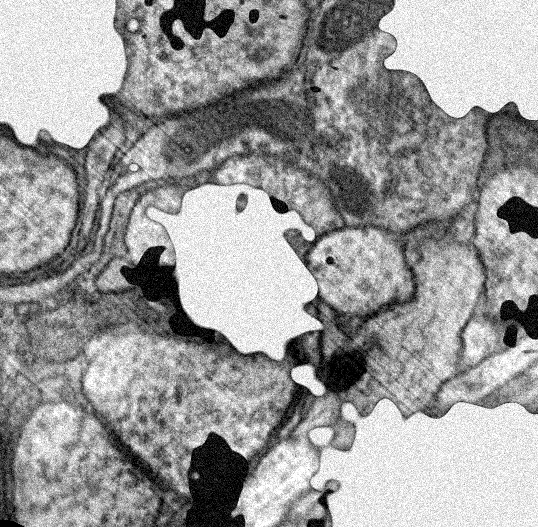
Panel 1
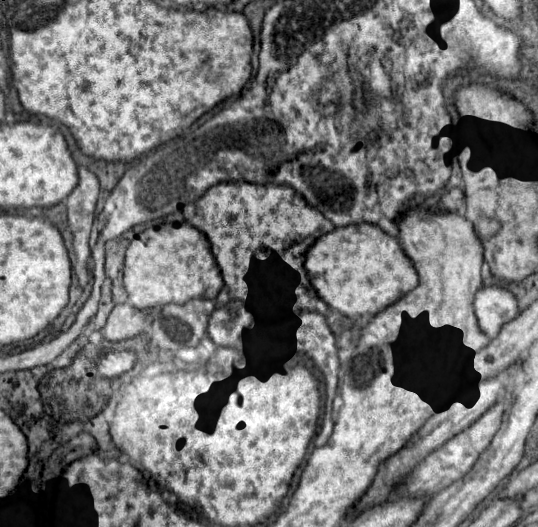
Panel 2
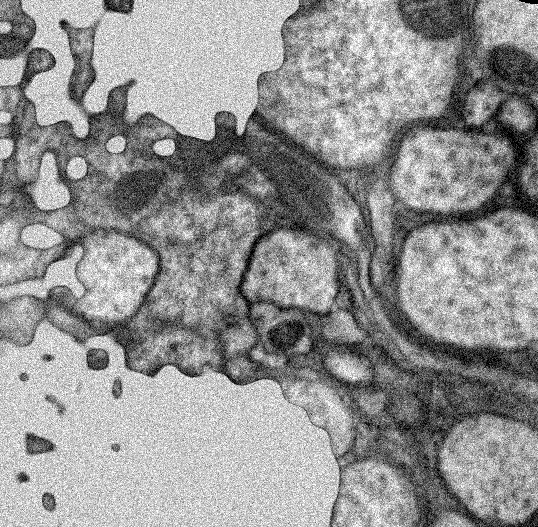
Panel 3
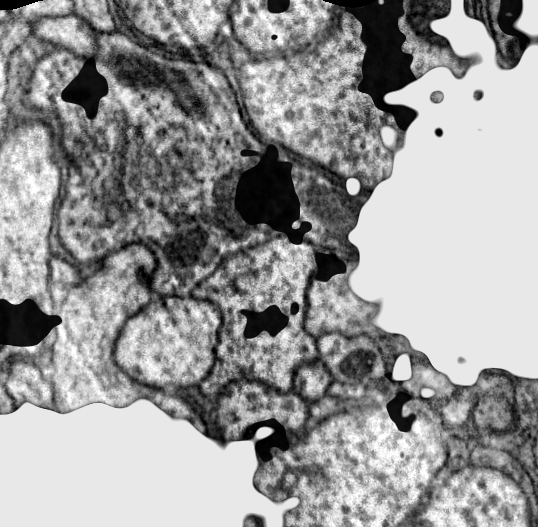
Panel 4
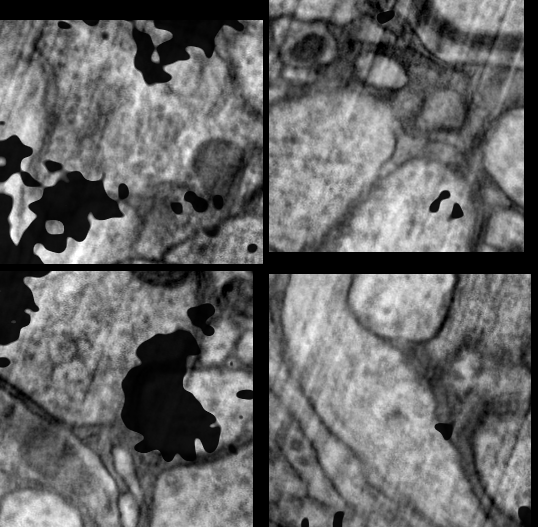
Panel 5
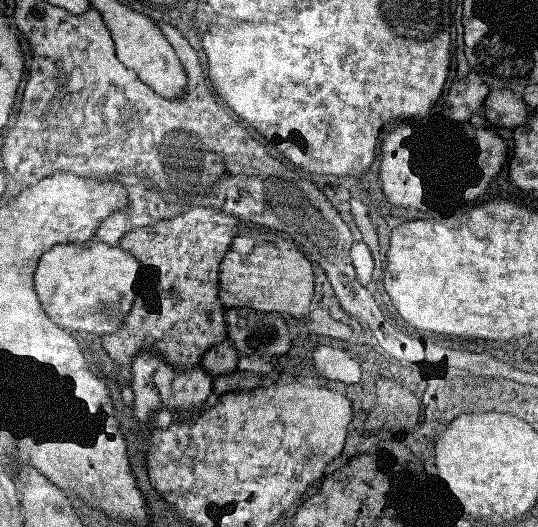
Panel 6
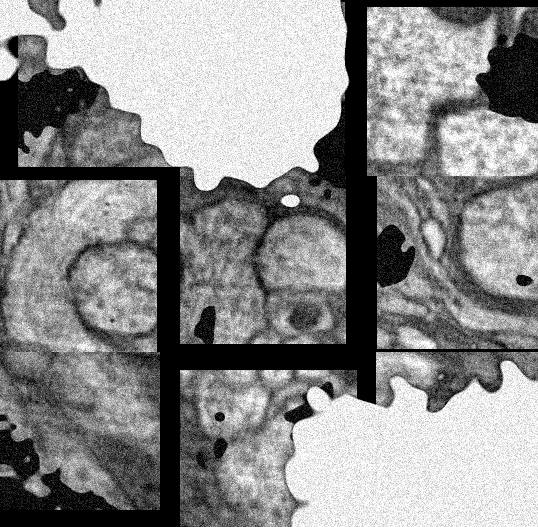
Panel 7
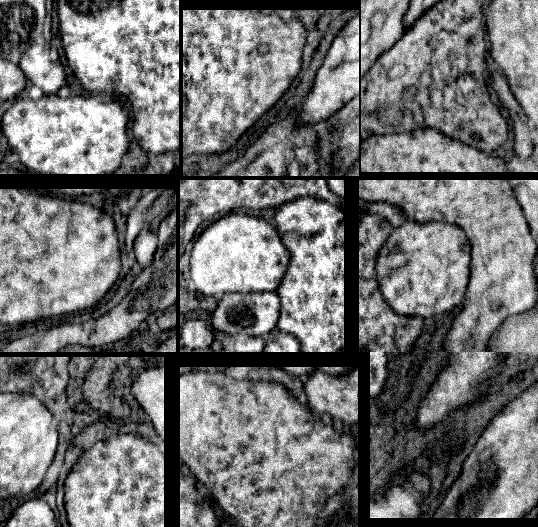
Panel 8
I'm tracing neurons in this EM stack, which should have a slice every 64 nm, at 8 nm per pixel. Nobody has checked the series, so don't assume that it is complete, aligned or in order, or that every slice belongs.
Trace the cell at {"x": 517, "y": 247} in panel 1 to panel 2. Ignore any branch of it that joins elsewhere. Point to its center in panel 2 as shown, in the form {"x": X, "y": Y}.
{"x": 514, "y": 202}

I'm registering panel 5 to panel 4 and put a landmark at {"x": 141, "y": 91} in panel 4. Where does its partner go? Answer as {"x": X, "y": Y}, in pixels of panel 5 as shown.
{"x": 129, "y": 51}

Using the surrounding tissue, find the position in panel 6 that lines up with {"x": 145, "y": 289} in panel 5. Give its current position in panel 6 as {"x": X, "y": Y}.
{"x": 393, "y": 42}

